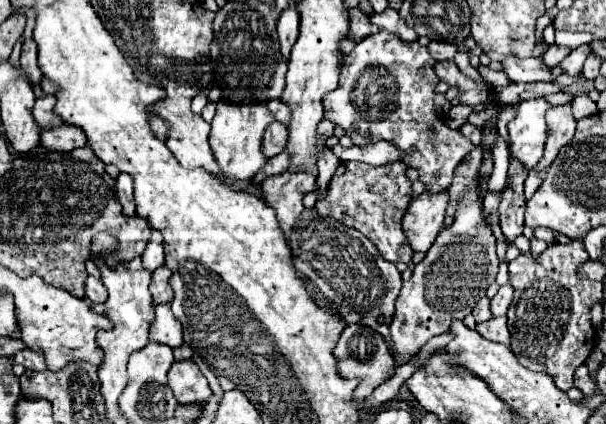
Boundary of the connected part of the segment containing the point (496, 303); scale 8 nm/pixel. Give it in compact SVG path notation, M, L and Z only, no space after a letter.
M504 284L500 286L498 294L490 300L490 310L492 310L492 316L504 316L510 302L512 302L512 296L514 296L514 288L510 284Z

